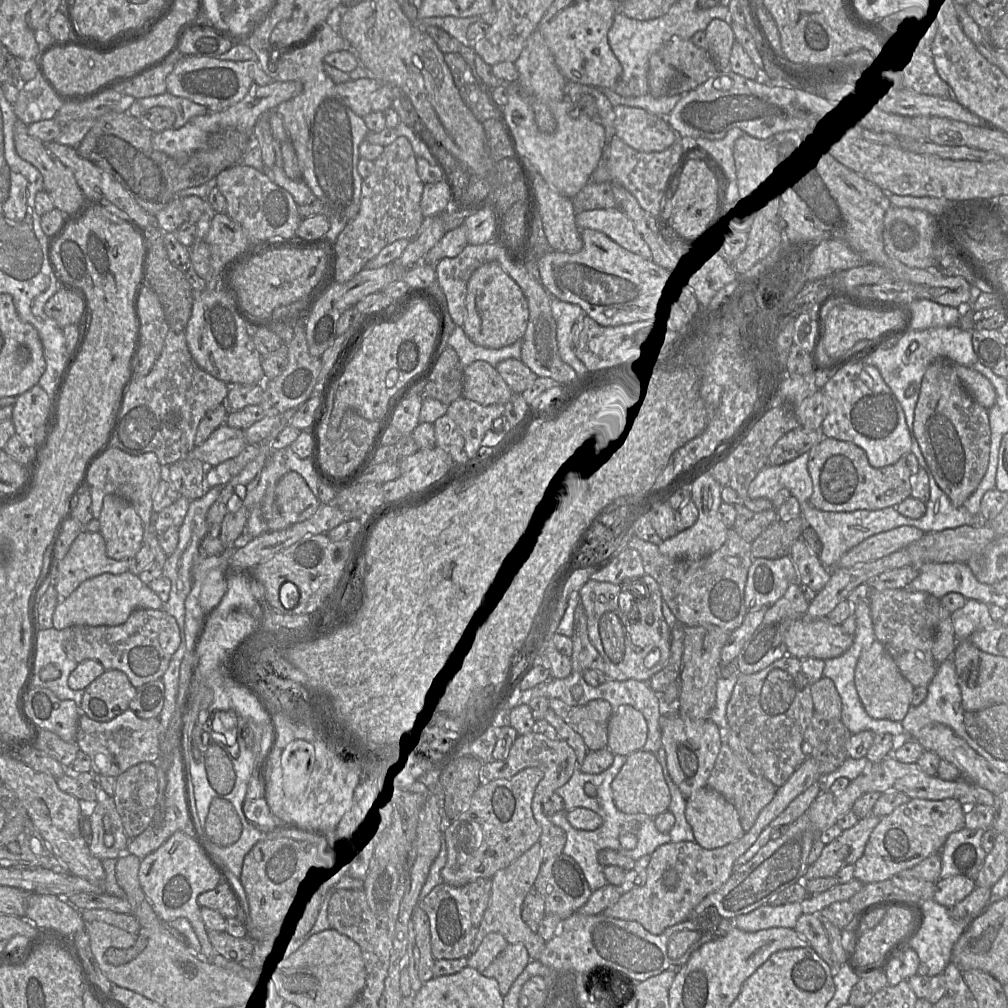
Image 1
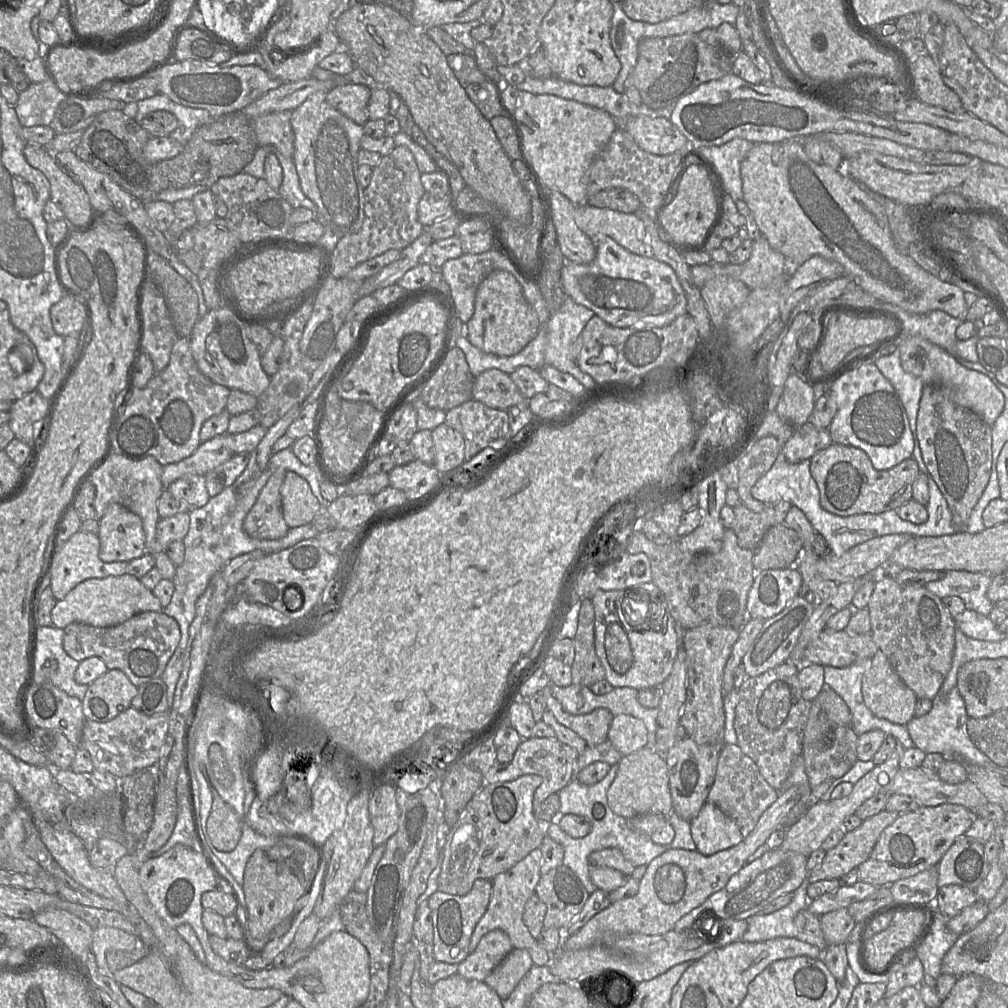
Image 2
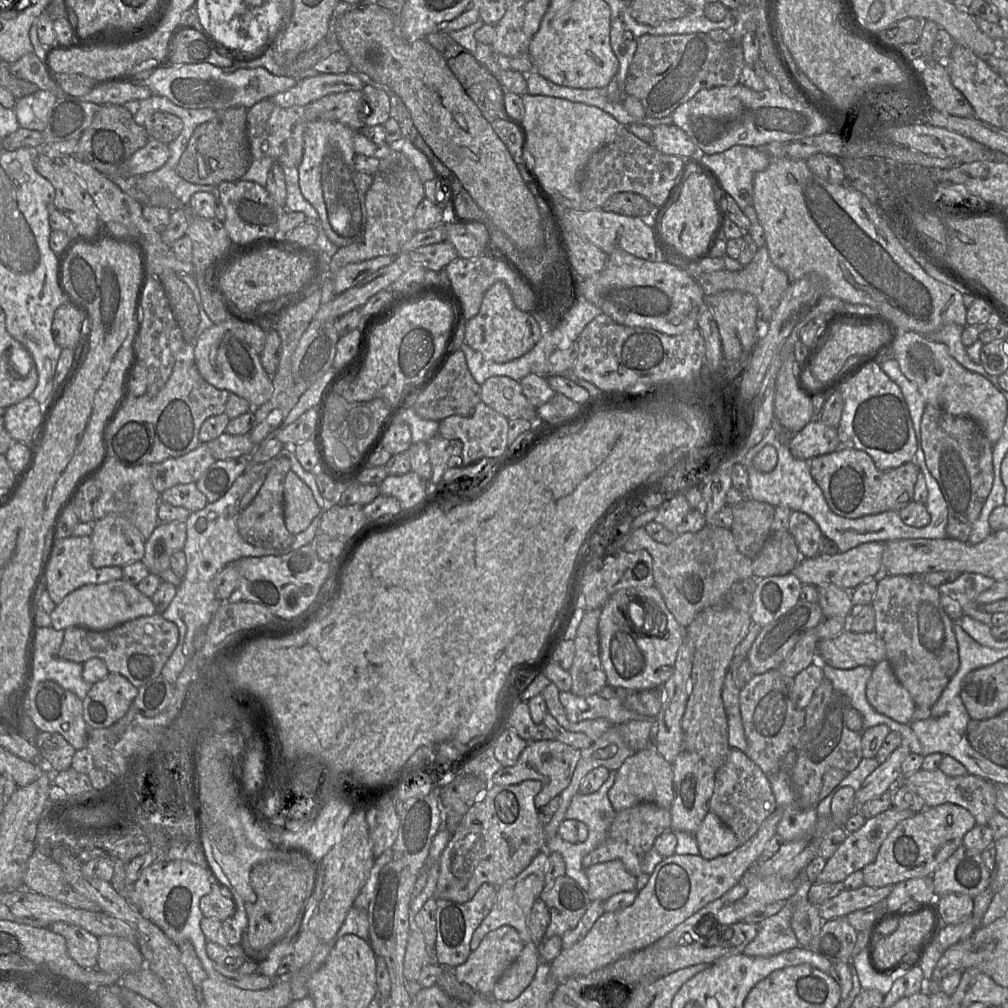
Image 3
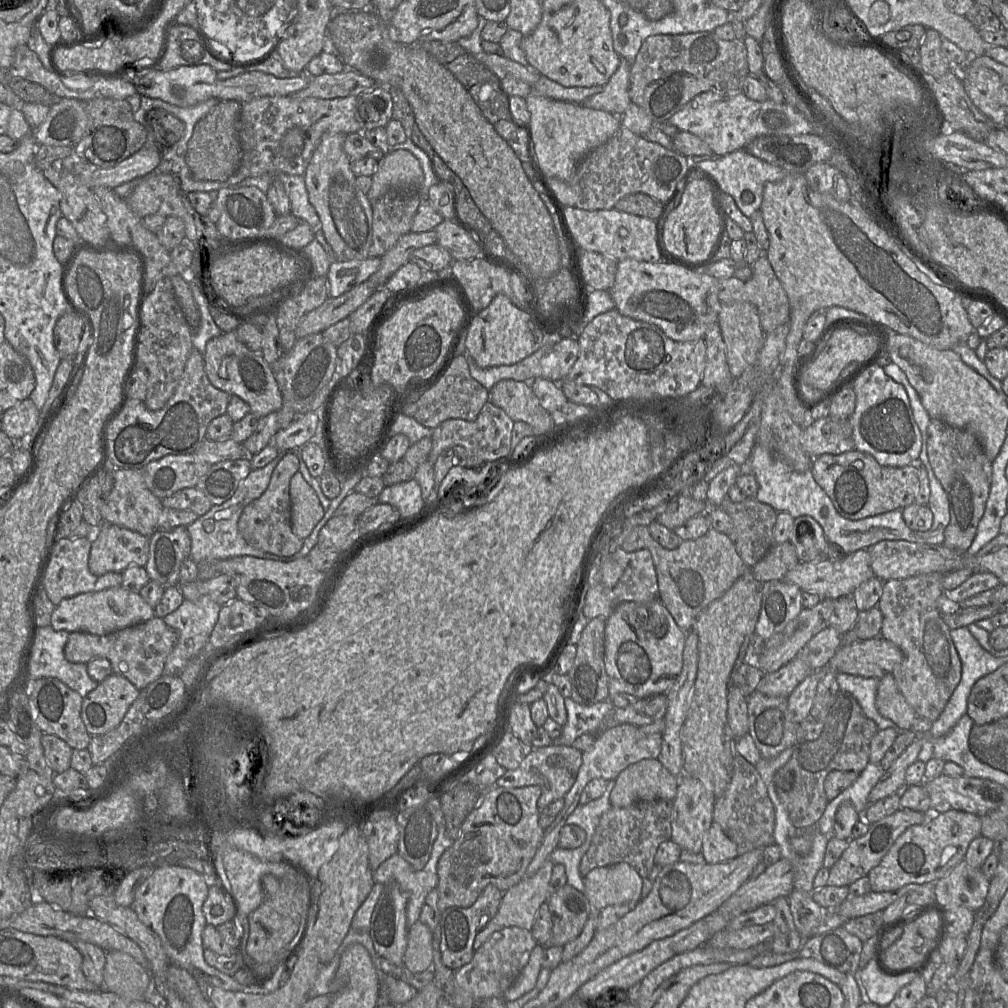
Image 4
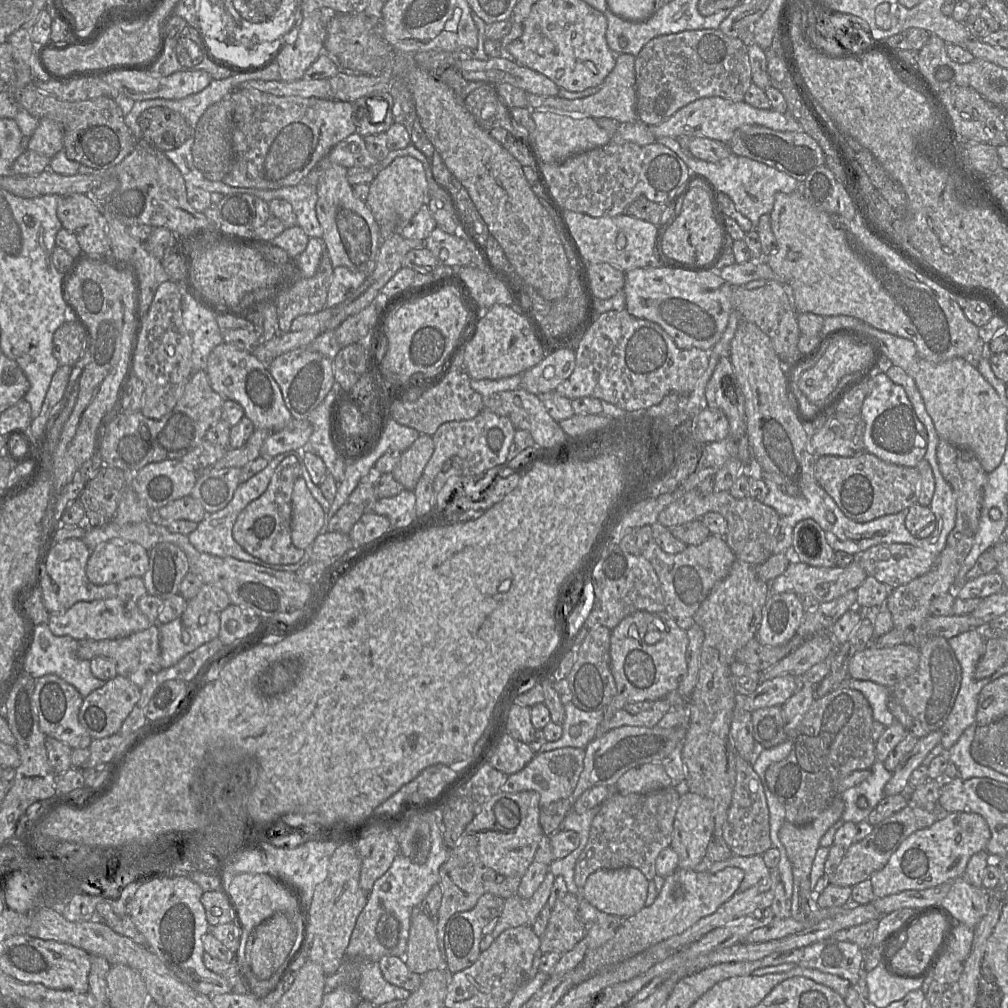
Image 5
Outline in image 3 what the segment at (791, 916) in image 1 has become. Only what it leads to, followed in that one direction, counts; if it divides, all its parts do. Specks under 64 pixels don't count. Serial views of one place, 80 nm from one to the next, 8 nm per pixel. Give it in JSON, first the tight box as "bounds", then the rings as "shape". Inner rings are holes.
{"bounds":[742,871,812,957],"shape":[[[803,871],[797,892],[786,901],[785,906],[777,914],[758,924],[757,936],[742,953],[750,957],[770,957],[799,947],[799,942],[791,927],[791,919],[796,905],[808,900],[812,884]]]}

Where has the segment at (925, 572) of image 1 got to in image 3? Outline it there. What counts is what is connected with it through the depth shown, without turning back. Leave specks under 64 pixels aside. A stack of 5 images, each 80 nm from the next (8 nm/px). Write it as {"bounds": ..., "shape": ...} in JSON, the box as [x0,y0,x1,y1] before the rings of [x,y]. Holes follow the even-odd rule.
{"bounds":[938,572,996,625],"shape":[[[964,572],[960,573],[953,582],[939,586],[938,590],[941,595],[959,601],[964,615],[968,615],[984,624],[992,625],[992,614],[981,610],[976,598],[995,582],[996,580],[993,578],[982,574]]]}

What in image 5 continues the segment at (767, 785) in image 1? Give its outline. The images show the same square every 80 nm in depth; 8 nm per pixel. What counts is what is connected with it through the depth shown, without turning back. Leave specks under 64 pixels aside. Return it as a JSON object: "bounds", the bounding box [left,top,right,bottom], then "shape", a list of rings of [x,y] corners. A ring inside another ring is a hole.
{"bounds":[723,755,773,857],"shape":[[[740,755],[735,757],[736,783],[727,820],[723,827],[723,839],[733,855],[748,857],[762,855],[773,847],[770,838],[769,810],[764,788],[753,766]]]}

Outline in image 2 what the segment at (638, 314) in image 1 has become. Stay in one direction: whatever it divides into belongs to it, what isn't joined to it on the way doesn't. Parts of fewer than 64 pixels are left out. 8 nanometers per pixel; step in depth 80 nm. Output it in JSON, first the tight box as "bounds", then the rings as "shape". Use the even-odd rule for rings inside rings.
{"bounds":[561,234,687,328],"shape":[[[603,234],[590,239],[597,252],[591,263],[565,261],[563,265],[561,288],[566,296],[617,328],[634,325],[663,327],[687,313],[684,290],[675,271],[668,264],[655,258],[633,254]]]}

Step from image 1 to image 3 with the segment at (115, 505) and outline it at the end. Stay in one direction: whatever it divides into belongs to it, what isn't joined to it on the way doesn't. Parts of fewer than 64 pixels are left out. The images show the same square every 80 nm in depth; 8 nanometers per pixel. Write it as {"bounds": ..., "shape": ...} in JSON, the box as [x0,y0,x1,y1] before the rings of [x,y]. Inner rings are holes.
{"bounds":[91,513,145,568],"shape":[[[111,513],[94,521],[91,564],[95,568],[121,567],[142,561],[145,540],[124,516]]]}

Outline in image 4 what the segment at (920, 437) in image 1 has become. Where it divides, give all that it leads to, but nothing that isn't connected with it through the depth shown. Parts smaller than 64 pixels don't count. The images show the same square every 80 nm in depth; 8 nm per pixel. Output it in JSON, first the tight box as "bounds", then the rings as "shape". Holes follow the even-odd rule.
{"bounds":[927,418,992,554],"shape":[[[934,418],[928,426],[927,453],[933,472],[949,500],[950,523],[945,529],[944,545],[959,554],[967,553],[989,497],[992,461],[985,455],[972,432],[952,427]]]}

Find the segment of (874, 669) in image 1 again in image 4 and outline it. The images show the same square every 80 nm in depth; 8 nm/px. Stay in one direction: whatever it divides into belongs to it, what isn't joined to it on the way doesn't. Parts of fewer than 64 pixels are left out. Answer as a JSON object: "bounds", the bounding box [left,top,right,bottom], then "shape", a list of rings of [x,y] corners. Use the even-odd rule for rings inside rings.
{"bounds":[875,673,916,730],"shape":[[[892,673],[879,679],[875,705],[882,716],[893,721],[901,730],[912,728],[916,713],[900,692]]]}

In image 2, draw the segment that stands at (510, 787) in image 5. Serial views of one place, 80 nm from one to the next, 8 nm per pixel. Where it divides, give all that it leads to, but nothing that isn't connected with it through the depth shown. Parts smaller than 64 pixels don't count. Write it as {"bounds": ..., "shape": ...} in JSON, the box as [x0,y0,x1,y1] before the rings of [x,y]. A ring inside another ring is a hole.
{"bounds":[482,737,579,819],"shape":[[[531,737],[522,740],[511,762],[500,763],[496,761],[487,772],[483,772],[482,774],[485,782],[488,784],[510,782],[529,774],[541,776],[543,782],[536,789],[533,797],[534,814],[539,819],[542,803],[551,794],[558,793],[572,780],[578,757],[579,754],[574,748],[562,743],[557,738]]]}

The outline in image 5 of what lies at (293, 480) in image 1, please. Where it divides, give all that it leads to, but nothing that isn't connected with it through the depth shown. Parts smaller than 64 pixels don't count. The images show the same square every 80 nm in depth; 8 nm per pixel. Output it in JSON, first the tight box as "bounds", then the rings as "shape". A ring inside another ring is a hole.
{"bounds":[291,475,326,550],"shape":[[[301,475],[294,483],[292,494],[291,535],[294,546],[305,550],[313,544],[320,534],[326,515]]]}

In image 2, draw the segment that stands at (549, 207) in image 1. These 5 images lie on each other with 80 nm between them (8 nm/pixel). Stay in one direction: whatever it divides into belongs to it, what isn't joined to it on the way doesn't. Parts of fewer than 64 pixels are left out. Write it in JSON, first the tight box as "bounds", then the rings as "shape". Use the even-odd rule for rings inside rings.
{"bounds":[548,191,596,263],"shape":[[[558,191],[548,192],[551,202],[551,220],[561,254],[567,262],[591,263],[596,257],[596,248],[574,220],[573,213],[576,205]]]}

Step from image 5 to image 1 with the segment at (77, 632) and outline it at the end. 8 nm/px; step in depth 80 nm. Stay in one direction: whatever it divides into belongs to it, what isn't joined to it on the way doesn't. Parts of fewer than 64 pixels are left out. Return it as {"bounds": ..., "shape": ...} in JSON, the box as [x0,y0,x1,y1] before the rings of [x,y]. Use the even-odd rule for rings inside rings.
{"bounds":[52,571,162,630],"shape":[[[126,571],[120,575],[104,573],[90,578],[67,598],[57,603],[52,622],[53,628],[64,630],[74,625],[118,626],[123,624],[137,609],[162,609],[160,597],[138,577]]]}

